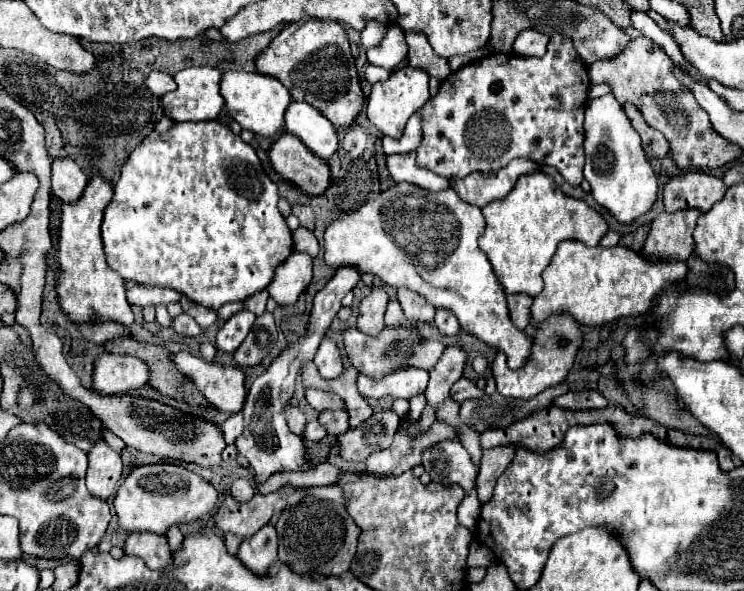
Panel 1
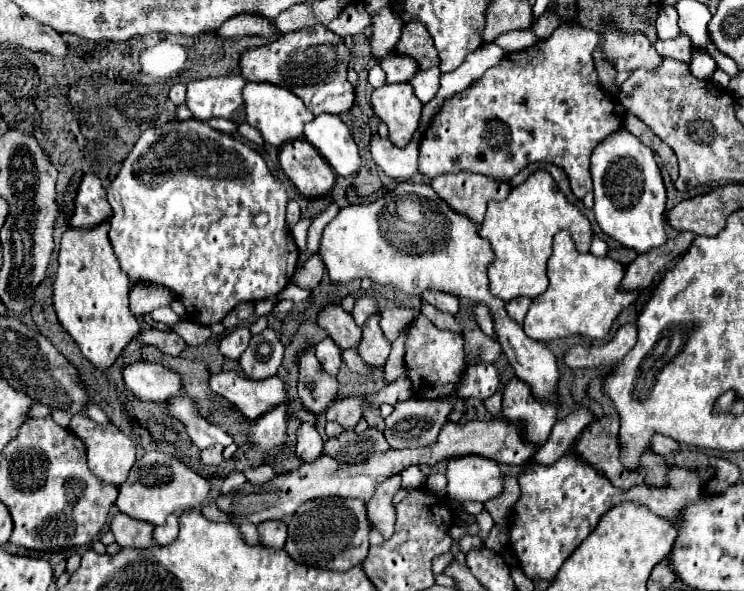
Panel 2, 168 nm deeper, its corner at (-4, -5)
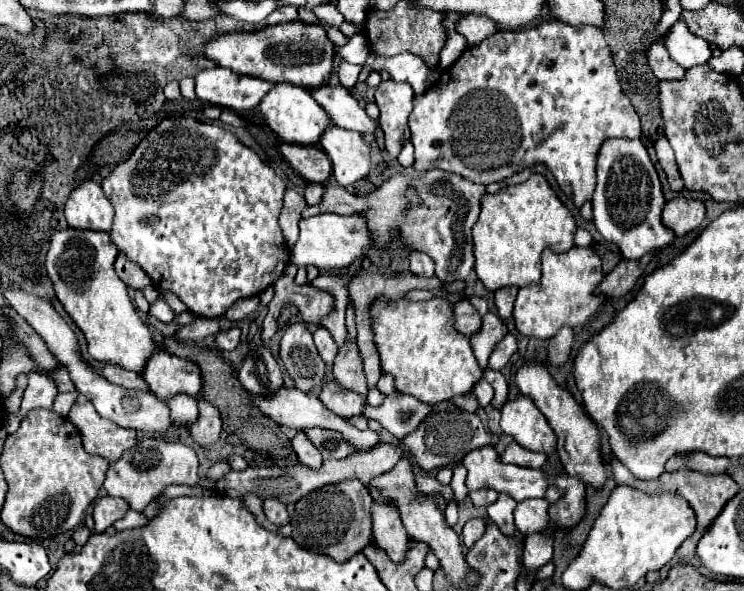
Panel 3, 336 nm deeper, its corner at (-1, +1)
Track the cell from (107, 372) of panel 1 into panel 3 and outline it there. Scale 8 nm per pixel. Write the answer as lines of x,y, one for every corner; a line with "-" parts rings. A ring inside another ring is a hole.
157,351
149,357
143,379
151,385
151,391
157,397
171,397
175,393
199,395
201,391
201,375
197,365
165,351

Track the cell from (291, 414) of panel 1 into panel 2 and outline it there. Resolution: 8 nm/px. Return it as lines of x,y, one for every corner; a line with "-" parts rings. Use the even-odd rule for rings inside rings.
302,423
298,427
298,443
296,443
296,455
306,461
306,463
312,463
316,461
320,455
322,455
322,437
318,433
318,429
312,425
312,423

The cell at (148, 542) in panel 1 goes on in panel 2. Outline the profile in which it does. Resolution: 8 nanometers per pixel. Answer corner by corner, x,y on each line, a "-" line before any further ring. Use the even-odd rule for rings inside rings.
116,513
110,519
110,529
120,547
152,547
154,545
154,539
152,539
154,525
152,523
132,519
124,513

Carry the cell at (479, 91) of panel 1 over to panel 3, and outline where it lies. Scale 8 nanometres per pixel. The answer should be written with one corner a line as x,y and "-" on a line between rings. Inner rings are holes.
557,19
513,33
495,33
479,45
467,47
425,95
415,97
409,129
417,171
443,169
489,185
517,173
513,169
545,163
577,207
591,199
595,189
595,157
601,143
609,137
641,137
639,117
621,91
603,31
593,25
573,27
-
515,129
519,129
519,139
513,137

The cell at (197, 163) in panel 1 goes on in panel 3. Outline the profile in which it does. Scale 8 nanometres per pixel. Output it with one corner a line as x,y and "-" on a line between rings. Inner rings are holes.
169,117
163,119
157,127
153,127
143,141
135,147
135,151
131,153
131,157
123,163
119,163
113,173
109,173
103,183
103,193
105,197
111,201
113,209
115,209
115,217
113,217
113,229
111,229
111,239
113,243
119,247
119,251
125,253
125,257
133,263
137,263
155,283
157,291
171,291
175,293
191,313
199,315
199,317
207,317
207,319
215,319
215,317
223,317
227,313
227,309
245,297
253,297
263,293
267,287
271,287
285,271
285,267
291,261
291,251
285,243
285,237
279,229
279,215
283,209
283,193
285,193
285,181
265,163
261,161
261,157
245,147
231,131
225,131
223,127
215,125
215,123
203,123
191,117

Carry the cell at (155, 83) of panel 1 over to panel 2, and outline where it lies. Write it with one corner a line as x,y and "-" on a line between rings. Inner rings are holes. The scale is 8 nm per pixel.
184,83
172,85
172,89
170,89
170,101
172,101
174,105
182,105
184,99
186,99
186,85
184,85

